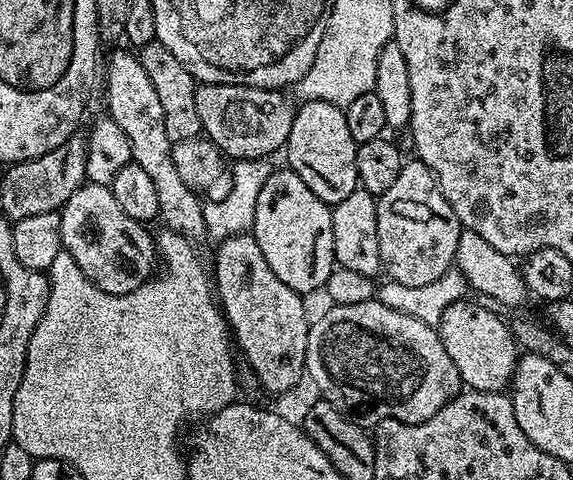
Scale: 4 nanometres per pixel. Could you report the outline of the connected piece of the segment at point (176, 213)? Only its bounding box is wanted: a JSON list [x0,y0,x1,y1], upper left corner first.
[106,49,208,243]

